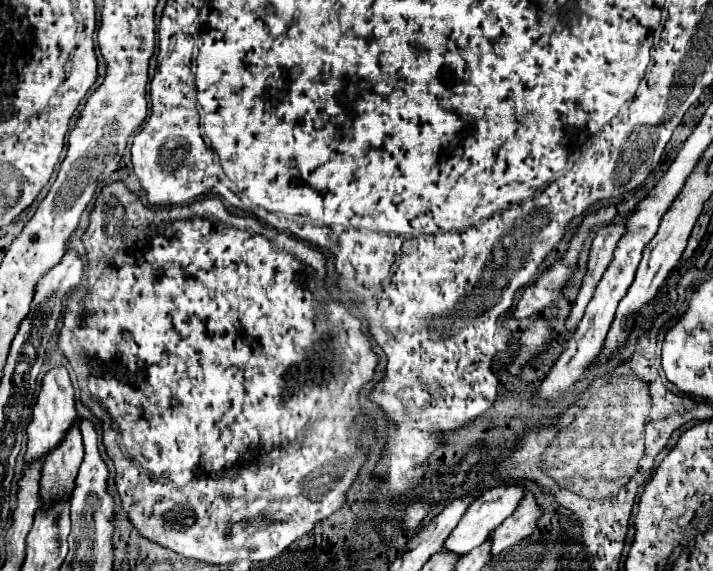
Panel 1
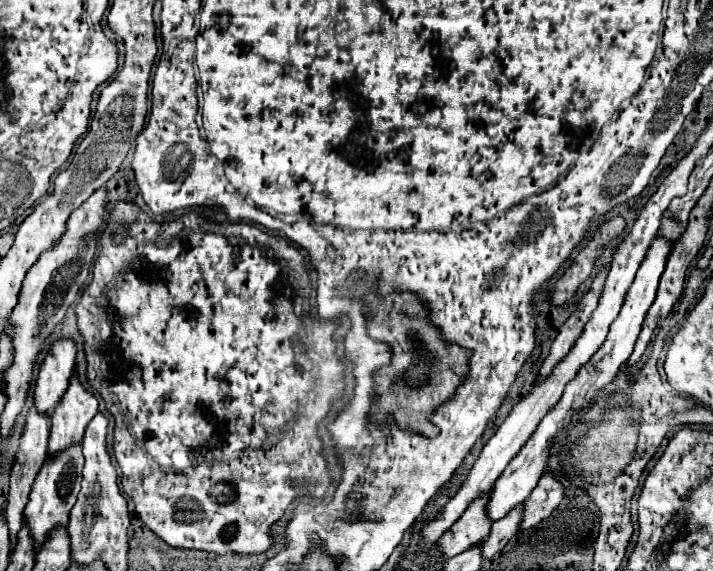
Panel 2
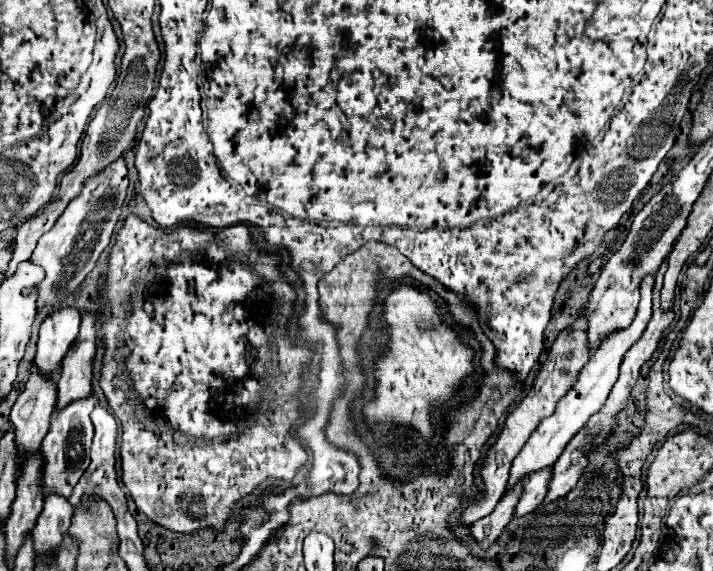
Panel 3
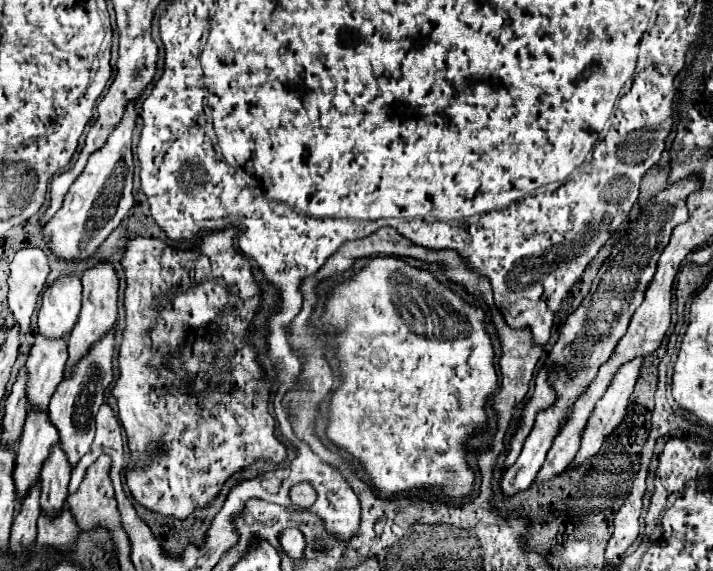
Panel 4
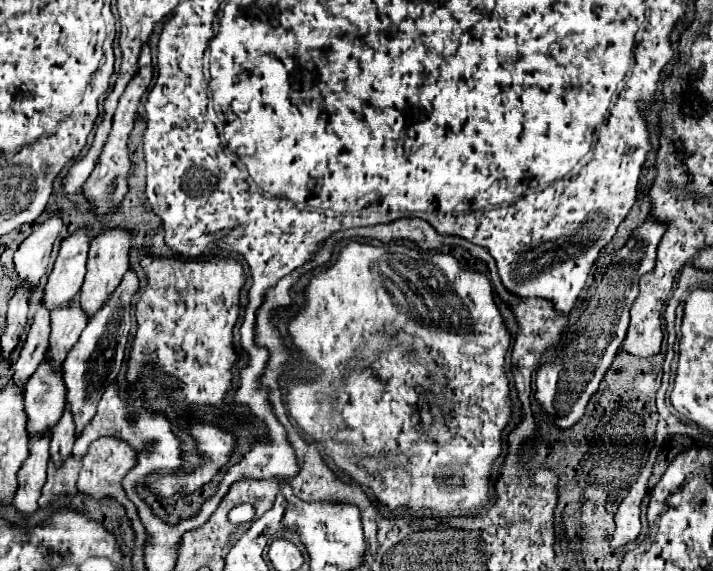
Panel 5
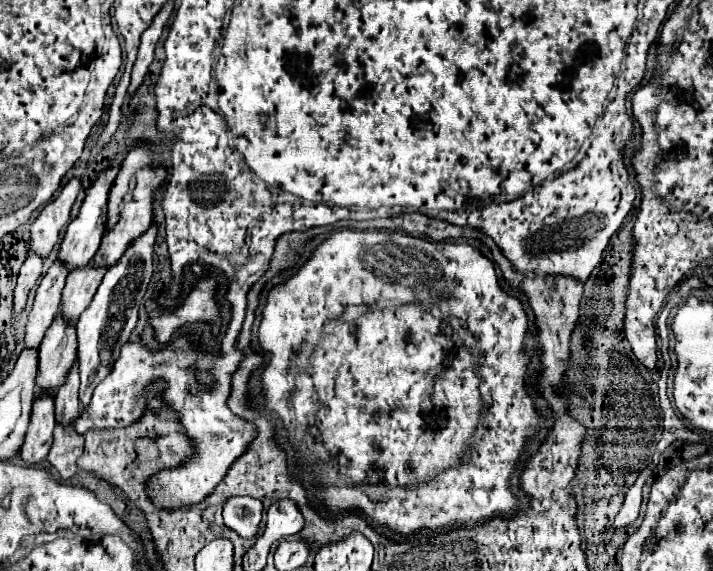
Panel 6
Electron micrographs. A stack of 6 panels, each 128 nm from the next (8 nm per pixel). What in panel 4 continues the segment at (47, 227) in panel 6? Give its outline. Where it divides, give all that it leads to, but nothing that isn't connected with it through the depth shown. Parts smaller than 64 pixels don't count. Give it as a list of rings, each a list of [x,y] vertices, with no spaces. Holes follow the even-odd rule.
[[[38,248],[20,250],[10,264],[8,308],[20,328],[20,334],[26,334],[30,328],[30,318],[36,310],[38,296],[46,286],[48,272],[46,252]]]

